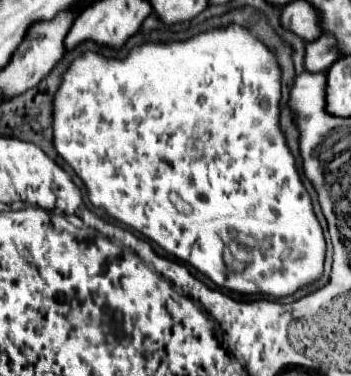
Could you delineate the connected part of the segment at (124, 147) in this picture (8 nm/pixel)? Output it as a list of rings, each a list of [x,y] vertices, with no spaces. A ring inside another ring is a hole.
[[[229,25],[225,29],[211,29],[201,35],[191,37],[183,43],[145,43],[141,47],[131,49],[125,59],[105,59],[97,53],[83,53],[77,57],[69,71],[63,75],[63,83],[55,95],[53,105],[53,143],[59,155],[75,169],[75,173],[83,179],[89,199],[95,207],[105,209],[113,219],[137,229],[147,239],[155,241],[167,253],[175,255],[181,261],[191,263],[197,271],[207,275],[215,285],[225,287],[229,291],[245,293],[245,295],[271,295],[271,297],[287,297],[309,285],[323,273],[325,261],[325,239],[319,221],[315,219],[311,197],[301,185],[299,171],[295,167],[295,159],[287,149],[285,137],[279,129],[279,99],[281,99],[281,71],[277,67],[275,55],[253,37],[247,29],[239,25]]]

